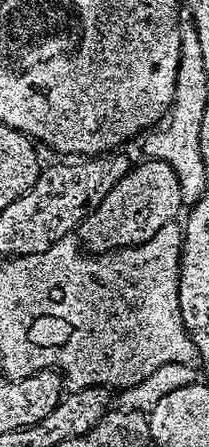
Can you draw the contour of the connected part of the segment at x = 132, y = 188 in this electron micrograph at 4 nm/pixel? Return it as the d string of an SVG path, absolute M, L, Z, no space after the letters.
M145 159L143 163L137 168L136 165L129 167L128 173L112 187L110 194L106 194L106 198L102 198L102 202L80 224L79 243L89 253L107 254L133 248L135 244L154 238L162 226L173 223L181 215L180 186L174 170L160 160Z

